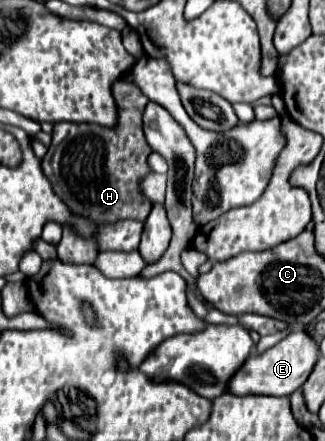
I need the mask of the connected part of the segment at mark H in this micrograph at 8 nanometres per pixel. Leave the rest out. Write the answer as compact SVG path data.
M117 81L113 95L119 107L119 123L115 129L95 123L57 123L53 127L53 143L43 157L43 171L53 183L55 193L71 207L71 211L93 219L95 223L113 223L119 219L145 221L151 201L139 193L139 181L151 171L147 159L153 149L143 135L143 109L149 99L135 83Z

